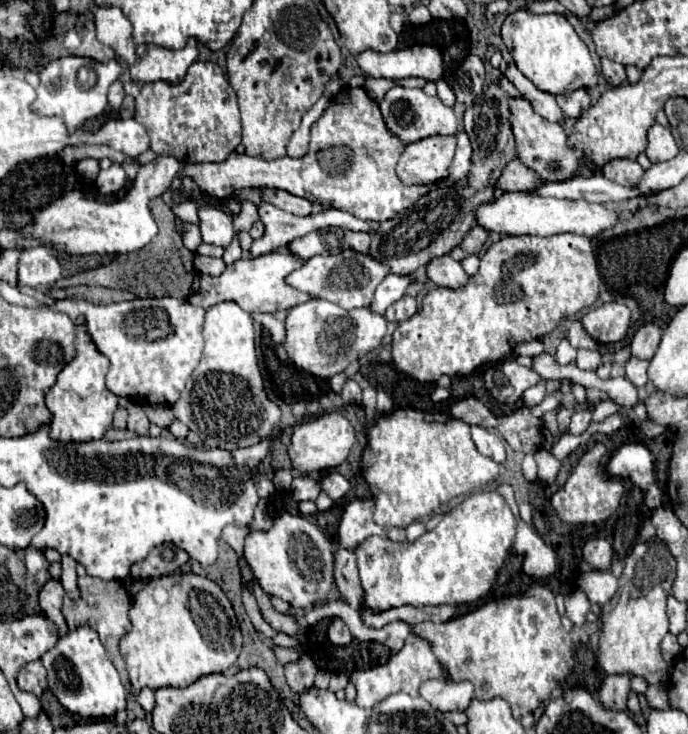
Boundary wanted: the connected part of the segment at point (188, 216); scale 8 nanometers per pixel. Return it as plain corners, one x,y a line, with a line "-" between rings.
168,188
166,192
164,192
164,196
162,196
162,200
174,210
174,214
178,216
178,218
182,218
184,222
190,222
190,224
198,224
198,212
196,212
196,204
192,202
192,200
186,200
186,202
182,202
182,204
176,204
174,200
172,200
172,188

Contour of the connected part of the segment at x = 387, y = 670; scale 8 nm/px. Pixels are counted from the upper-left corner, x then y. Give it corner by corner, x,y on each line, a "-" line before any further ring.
410,634
406,638
404,648
394,654
386,664
380,664
376,668
368,668
368,670
358,670
350,676
350,682
356,686
358,696
356,696
356,704
362,708
372,708
374,704
378,704
380,700
388,698
390,694
396,692
406,692
410,696
418,696
418,686
430,678
440,678
444,676
444,670
440,666
440,662
434,658
430,644
414,634

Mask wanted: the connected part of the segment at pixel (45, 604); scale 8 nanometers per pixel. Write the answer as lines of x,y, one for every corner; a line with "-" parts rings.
50,580
46,582
46,586
42,588
40,592
40,608
42,612
56,624
58,628
58,634
64,636
68,632
68,626
66,626
66,620
60,612
62,608
62,598
64,598
64,590
62,590
62,584
58,580

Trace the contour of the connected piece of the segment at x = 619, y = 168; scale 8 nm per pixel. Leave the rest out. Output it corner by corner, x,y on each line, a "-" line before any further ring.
618,158
618,160
604,164
602,172
604,172
604,178
624,184
624,186
634,186
640,180
640,176
644,174
644,170
638,166
638,162
628,160
628,158

